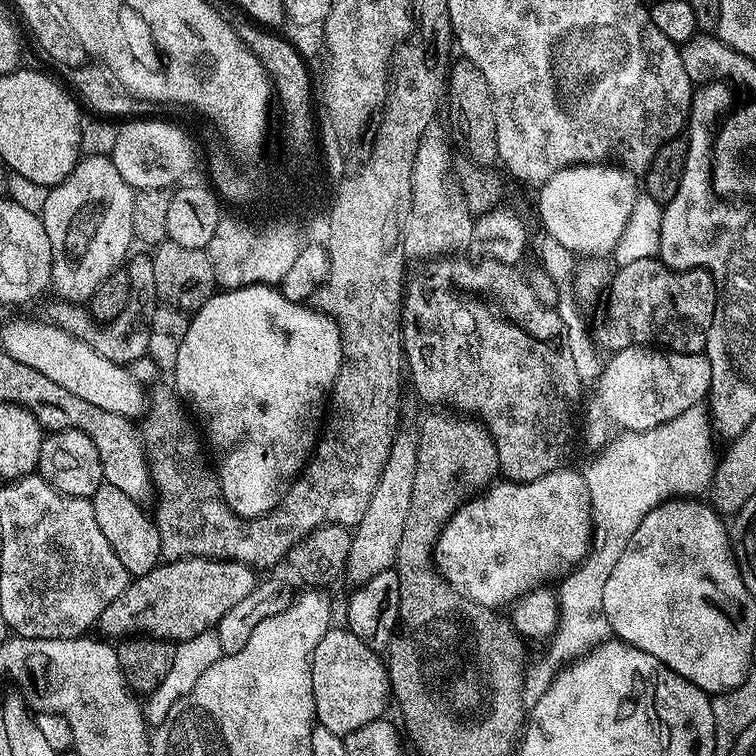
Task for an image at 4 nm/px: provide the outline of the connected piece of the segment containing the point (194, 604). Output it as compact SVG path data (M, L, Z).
M188 556L185 560L169 560L156 565L150 574L135 577L128 589L100 615L98 628L108 638L124 638L129 634L147 634L157 640L179 642L215 629L220 619L238 602L242 602L258 583L257 573L238 560L207 560Z

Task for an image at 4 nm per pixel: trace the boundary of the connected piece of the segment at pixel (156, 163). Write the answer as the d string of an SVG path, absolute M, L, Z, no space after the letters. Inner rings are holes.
M132 118L127 121L128 124L117 131L117 141L111 152L110 159L122 174L122 178L133 190L142 188L167 188L179 185L183 176L188 176L192 172L192 163L196 160L196 152L192 149L192 140L176 124L167 124L164 120L154 120L158 118L148 118L152 120L136 120Z

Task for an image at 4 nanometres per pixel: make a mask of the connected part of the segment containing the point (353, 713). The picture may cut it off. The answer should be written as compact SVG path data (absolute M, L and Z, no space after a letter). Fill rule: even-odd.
M333 626L318 642L312 659L314 706L319 727L339 736L348 736L385 715L384 707L390 702L388 670L381 653L375 652L362 638L349 632L347 627Z

